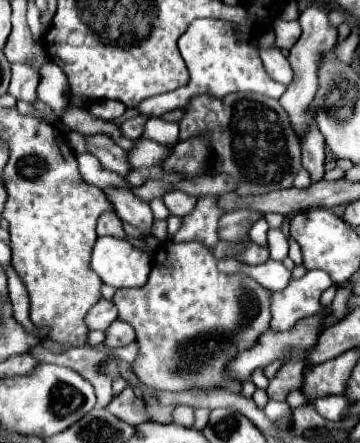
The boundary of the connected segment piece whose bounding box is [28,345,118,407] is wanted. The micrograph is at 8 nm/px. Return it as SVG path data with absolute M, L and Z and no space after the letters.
M36 345L28 353L34 355L40 363L54 363L78 371L96 389L96 397L98 397L96 407L106 407L112 401L114 397L112 381L118 377L118 361L110 351L94 349L86 345L62 353L52 353L42 345Z

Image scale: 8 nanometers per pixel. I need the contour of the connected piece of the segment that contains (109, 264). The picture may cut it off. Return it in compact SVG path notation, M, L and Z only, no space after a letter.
M98 237L90 269L110 287L144 287L152 269L150 257L136 249L128 239Z

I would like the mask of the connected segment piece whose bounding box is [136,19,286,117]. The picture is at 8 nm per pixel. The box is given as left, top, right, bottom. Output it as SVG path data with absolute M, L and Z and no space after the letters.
M220 19L192 21L188 31L178 41L180 53L182 53L188 73L190 73L190 81L186 83L186 87L180 87L170 93L162 93L162 95L142 101L136 107L138 113L160 117L166 111L184 108L186 101L198 93L210 93L214 97L222 97L222 95L228 95L234 91L252 91L252 93L262 93L272 99L280 99L282 93L286 91L286 87L278 85L276 81L272 81L268 77L268 73L264 71L262 59L260 59L260 51L256 47L252 47L248 39L242 39L242 35L238 35L238 33L240 31L230 21L220 21Z

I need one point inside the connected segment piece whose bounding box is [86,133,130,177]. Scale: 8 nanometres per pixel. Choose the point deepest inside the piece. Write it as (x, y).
(101, 146)

